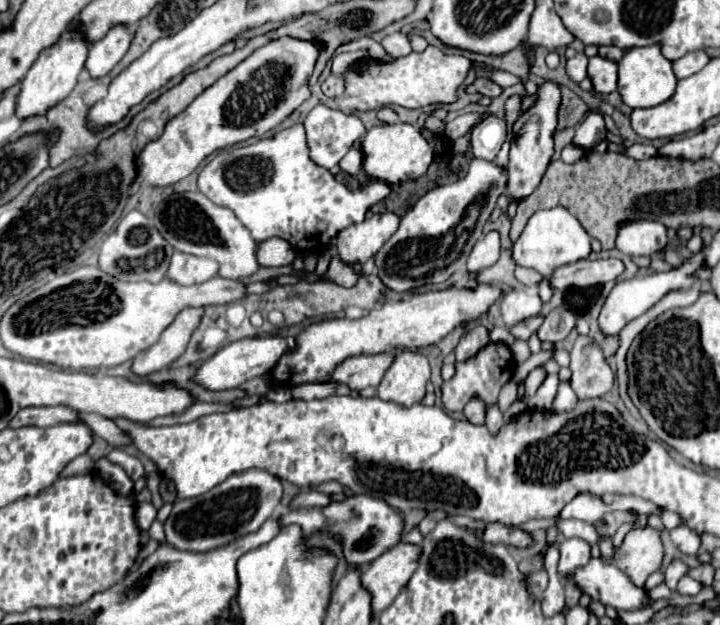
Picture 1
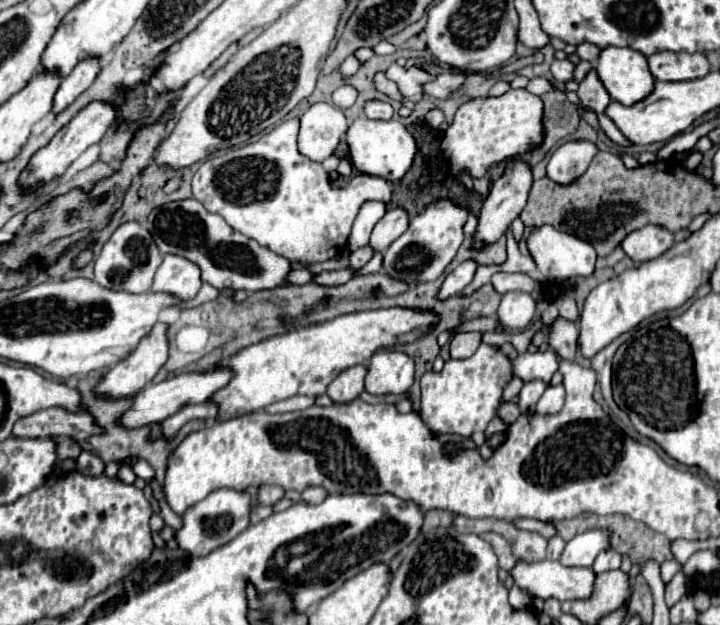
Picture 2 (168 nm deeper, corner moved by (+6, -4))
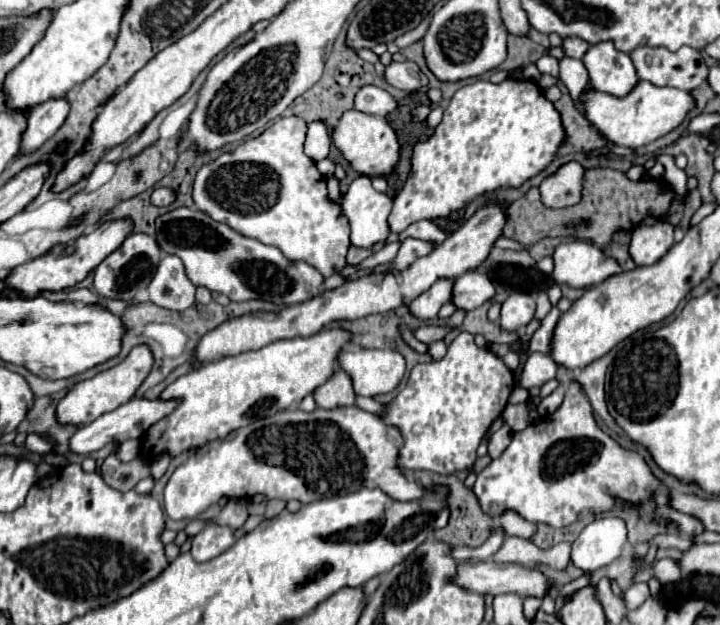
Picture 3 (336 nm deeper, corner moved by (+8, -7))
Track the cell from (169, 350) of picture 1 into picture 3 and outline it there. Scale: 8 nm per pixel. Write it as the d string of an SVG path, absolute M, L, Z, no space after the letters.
M147 345L133 347L129 351L129 355L121 363L117 363L115 367L101 371L91 379L79 381L73 389L69 389L67 395L57 403L57 409L55 409L57 421L61 425L77 425L79 427L79 425L87 425L87 423L95 421L103 413L115 411L117 407L127 403L135 395L135 391L139 389L143 379L149 375L151 367L153 367L153 355L151 355L149 347Z

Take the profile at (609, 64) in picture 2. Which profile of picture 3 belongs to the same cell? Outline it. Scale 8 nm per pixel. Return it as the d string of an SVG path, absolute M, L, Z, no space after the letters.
M611 41L591 45L581 61L587 67L591 87L597 91L623 97L639 81L631 57L617 51Z

